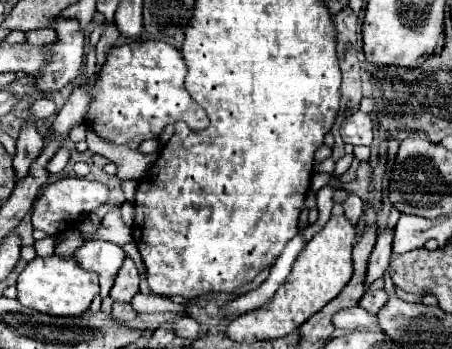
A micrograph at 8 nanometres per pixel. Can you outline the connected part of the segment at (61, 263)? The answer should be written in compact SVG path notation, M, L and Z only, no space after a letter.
M36 256L32 262L28 262L18 276L16 288L18 288L18 300L22 306L28 306L42 314L54 314L54 316L84 314L90 308L94 296L98 296L100 292L98 274L82 270L74 258L58 258L58 256L48 256L48 258Z

